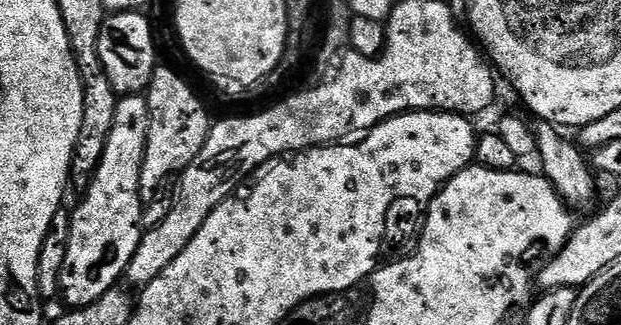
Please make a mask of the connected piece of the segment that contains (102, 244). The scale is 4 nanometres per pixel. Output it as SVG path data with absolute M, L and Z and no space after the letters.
M143 94L120 97L117 116L113 116L113 132L109 132L109 144L105 144L105 156L101 156L101 164L71 216L69 252L65 252L59 281L59 293L68 307L88 306L101 300L105 292L116 289L133 260L133 252L141 244L145 203L139 195L139 185L148 136L146 97Z

